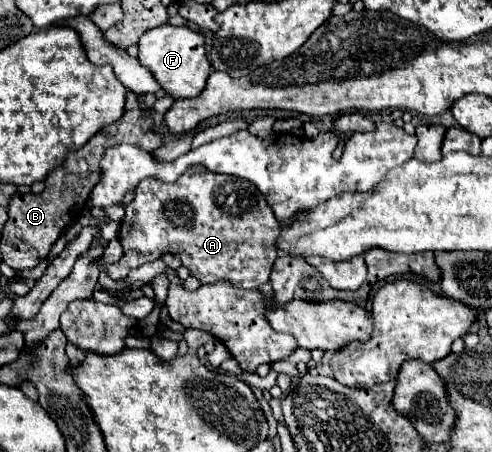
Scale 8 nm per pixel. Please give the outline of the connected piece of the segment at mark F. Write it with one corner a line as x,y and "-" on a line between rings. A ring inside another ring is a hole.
159,26
149,30
139,38
139,62
149,68
159,82
159,86
171,98
195,98
203,92
205,82
211,72
209,58
205,54
203,34
187,28
187,26

